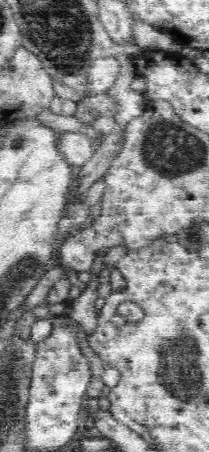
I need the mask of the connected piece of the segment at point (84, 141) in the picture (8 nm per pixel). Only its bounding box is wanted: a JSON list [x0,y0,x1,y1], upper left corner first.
[55,132,94,168]

